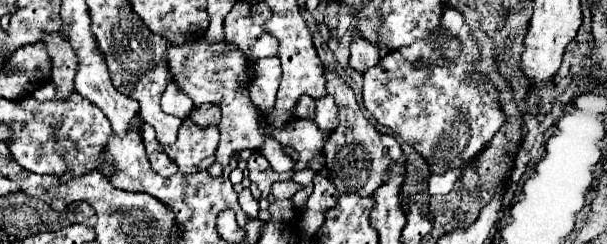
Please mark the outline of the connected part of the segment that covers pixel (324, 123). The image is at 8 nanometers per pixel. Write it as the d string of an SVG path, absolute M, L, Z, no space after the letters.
M325 95L317 101L317 111L315 111L315 123L319 125L321 131L335 131L335 125L339 125L337 119L337 105L333 103L331 95Z

